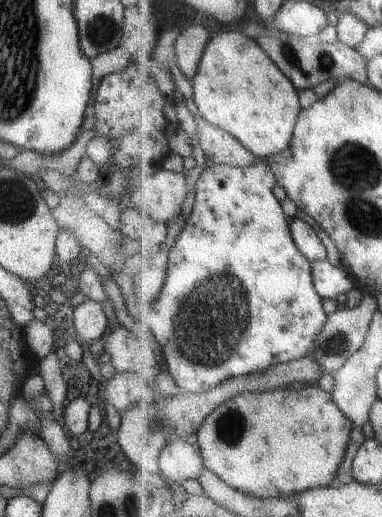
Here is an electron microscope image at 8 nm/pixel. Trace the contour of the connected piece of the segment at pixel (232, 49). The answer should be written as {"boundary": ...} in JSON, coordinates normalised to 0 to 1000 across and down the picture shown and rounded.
{"boundary":[[[597,58],[555,70],[497,162],[518,221],[610,259],[686,309],[741,296],[762,280],[793,211],[783,172],[675,89],[670,75]]]}

